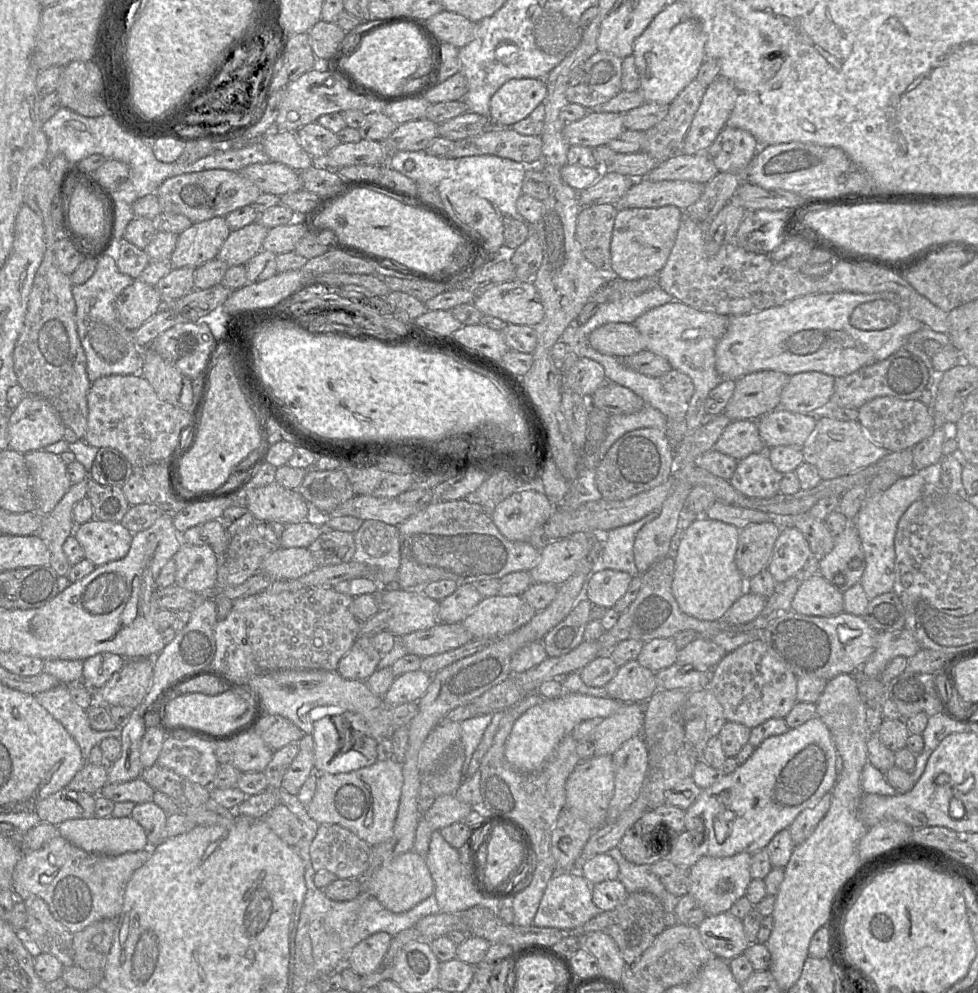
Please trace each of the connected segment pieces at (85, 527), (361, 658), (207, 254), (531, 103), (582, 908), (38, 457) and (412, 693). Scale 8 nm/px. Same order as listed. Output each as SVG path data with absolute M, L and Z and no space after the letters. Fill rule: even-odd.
M96 518L77 525L73 534L85 553L85 559L95 566L124 558L131 547L133 533L121 522Z
M359 636L340 659L336 672L345 679L366 681L383 657L373 646L373 636Z
M222 216L192 223L178 235L175 250L169 259L172 267L197 268L216 258L231 231Z
M510 79L492 96L490 119L496 125L511 126L526 118L542 103L547 92L545 79Z
M578 871L557 872L546 886L533 925L573 931L600 912L592 901L591 884Z
M42 449L23 454L27 464L32 490L36 499L37 509L42 514L50 513L63 498L72 485L67 476L67 465L58 454L46 452Z
M410 671L397 676L389 690L383 696L391 706L416 702L426 693L432 680L432 675L421 671Z

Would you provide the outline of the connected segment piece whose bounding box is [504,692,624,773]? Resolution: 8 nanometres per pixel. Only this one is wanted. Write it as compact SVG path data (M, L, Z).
M566 692L556 699L543 699L515 721L505 742L506 761L521 772L540 770L562 738L570 735L577 724L593 718L607 718L617 712L623 704L610 697L602 698L573 692Z

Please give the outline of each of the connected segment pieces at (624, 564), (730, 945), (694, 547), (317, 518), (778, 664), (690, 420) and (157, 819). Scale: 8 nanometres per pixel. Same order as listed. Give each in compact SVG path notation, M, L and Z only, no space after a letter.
M661 508L650 512L632 524L602 534L599 567L623 571L633 578L640 575L634 562L635 537L645 524L656 519L660 513Z
M729 912L707 916L697 928L707 949L726 961L743 954L750 945L742 920Z
M704 515L683 531L674 558L673 596L684 613L703 621L724 619L728 609L746 592L747 580L735 563L740 530L732 524Z
M316 514L312 519L286 525L280 539L280 547L308 548L325 530L325 517L324 514Z
M760 639L727 653L712 669L708 688L721 704L727 722L740 723L750 729L769 719L784 719L797 702L797 678Z
M679 300L652 308L633 323L644 340L645 350L663 356L672 368L688 375L694 384L694 393L688 403L686 424L694 432L707 421L705 401L709 392L723 379L715 367L715 349L729 324L729 315L695 309Z
M153 801L136 804L131 817L145 830L149 848L155 847L163 840L170 838L165 836L168 814Z

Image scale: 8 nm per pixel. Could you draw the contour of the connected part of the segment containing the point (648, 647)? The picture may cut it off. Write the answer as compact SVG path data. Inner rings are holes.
M656 638L644 643L637 661L654 673L676 663L679 649L672 638Z

